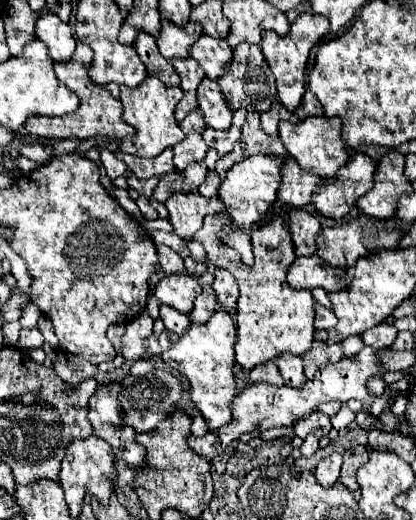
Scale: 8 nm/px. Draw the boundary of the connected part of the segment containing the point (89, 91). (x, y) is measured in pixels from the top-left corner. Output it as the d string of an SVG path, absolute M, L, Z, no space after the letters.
M77 42L73 60L67 60L65 64L61 64L61 62L53 64L53 70L55 70L57 78L63 80L79 96L81 104L75 112L65 114L65 116L31 116L25 122L27 134L31 134L35 138L47 138L47 140L63 140L63 138L87 140L91 136L107 136L107 138L133 136L133 128L129 128L129 124L125 124L123 118L121 118L121 112L123 112L121 102L117 98L113 98L103 86L97 86L89 80L87 70L89 70L91 58L93 58L93 50L87 44Z

